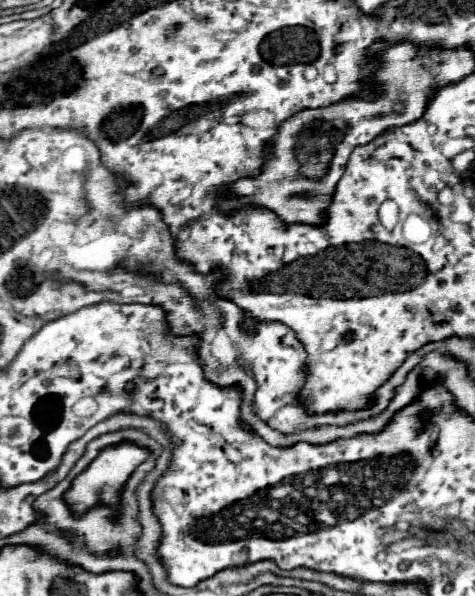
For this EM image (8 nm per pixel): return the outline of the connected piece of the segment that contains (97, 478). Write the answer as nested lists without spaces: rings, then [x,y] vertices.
[[[123,442],[123,444],[117,444],[117,446],[111,446],[111,448],[103,450],[93,460],[93,464],[81,476],[77,476],[73,480],[73,486],[71,486],[71,490],[67,490],[65,500],[71,504],[71,508],[73,508],[75,514],[81,514],[81,512],[89,510],[97,502],[115,506],[117,504],[117,496],[119,496],[125,480],[135,470],[135,466],[141,464],[145,458],[147,458],[147,450],[141,450],[141,448],[133,446],[131,442]]]

